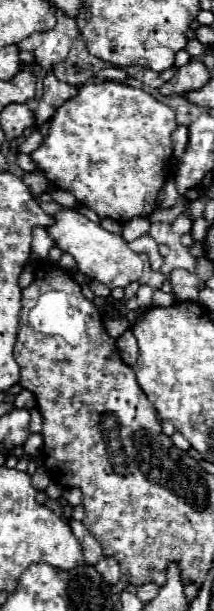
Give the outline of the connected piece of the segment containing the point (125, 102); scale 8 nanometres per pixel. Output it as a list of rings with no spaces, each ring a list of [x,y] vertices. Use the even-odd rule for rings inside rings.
[[[90,83],[78,89],[78,95],[68,99],[52,117],[50,131],[42,145],[30,155],[38,169],[58,189],[68,189],[82,205],[98,213],[100,219],[114,219],[118,223],[132,217],[146,217],[156,207],[158,191],[168,177],[168,159],[172,157],[172,131],[176,129],[174,111],[144,93],[142,89],[118,83]]]

